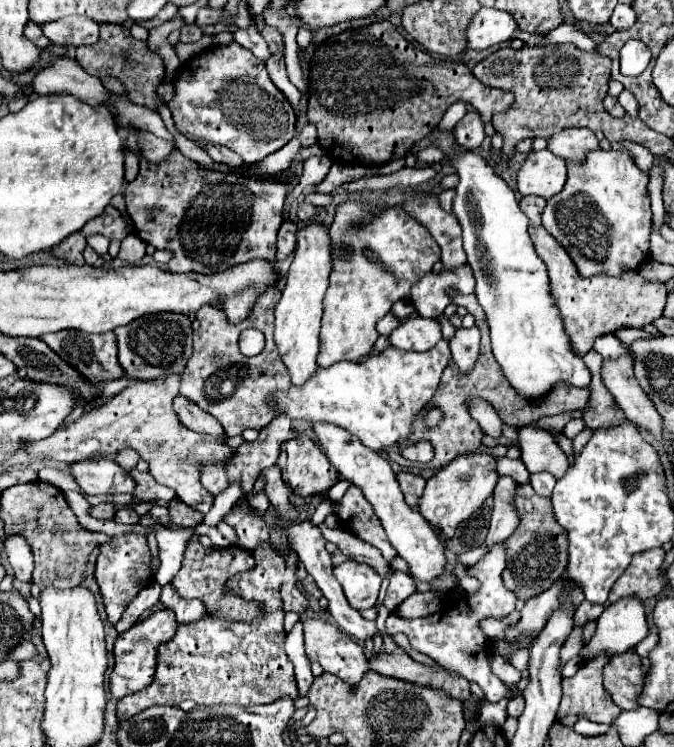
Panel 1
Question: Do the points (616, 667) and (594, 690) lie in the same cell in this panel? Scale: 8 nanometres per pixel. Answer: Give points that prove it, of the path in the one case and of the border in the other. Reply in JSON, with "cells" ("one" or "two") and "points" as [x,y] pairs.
{"cells":"two","points":[[609,657],[609,661],[603,668],[604,689],[611,695],[612,701],[623,710]]}

